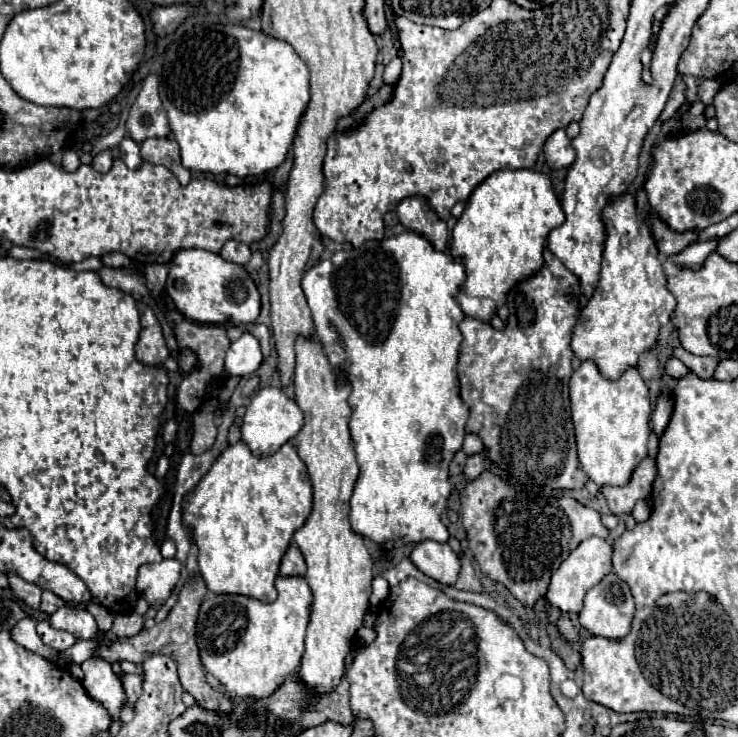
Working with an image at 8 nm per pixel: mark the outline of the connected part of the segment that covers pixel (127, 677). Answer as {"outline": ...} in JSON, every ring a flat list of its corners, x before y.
{"outline":[[121,673,119,679,121,679,121,683,125,687,125,693,127,693,127,699,129,699,127,705,133,709,133,703,141,695,141,675,137,675,137,673]]}

